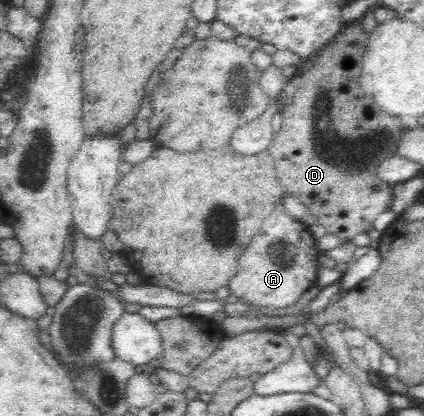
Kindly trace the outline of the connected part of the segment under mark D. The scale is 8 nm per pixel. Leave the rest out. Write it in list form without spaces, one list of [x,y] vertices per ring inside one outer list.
[[[353,22],[311,58],[311,66],[305,68],[305,83],[292,96],[291,103],[280,110],[280,130],[274,133],[267,150],[273,159],[275,178],[283,196],[297,197],[315,217],[313,223],[321,225],[326,233],[334,234],[344,242],[366,232],[378,214],[390,210],[393,188],[376,175],[376,168],[385,159],[397,155],[401,130],[405,130],[398,117],[381,110],[361,89],[362,58],[368,39],[362,23]]]

